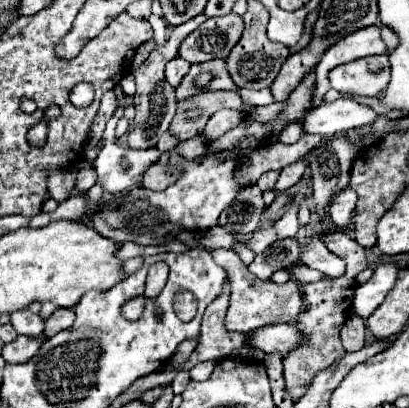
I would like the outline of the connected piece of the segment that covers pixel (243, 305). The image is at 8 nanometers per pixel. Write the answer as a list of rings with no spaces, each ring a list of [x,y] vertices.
[[[216,249],[210,251],[214,261],[224,267],[230,283],[230,307],[226,313],[226,329],[228,331],[238,331],[238,333],[250,333],[254,329],[260,329],[264,325],[274,325],[274,323],[296,323],[298,315],[304,309],[304,297],[300,291],[298,281],[286,281],[284,285],[276,285],[274,281],[262,281],[254,277],[246,265],[240,261],[240,257],[234,251],[226,249]]]

